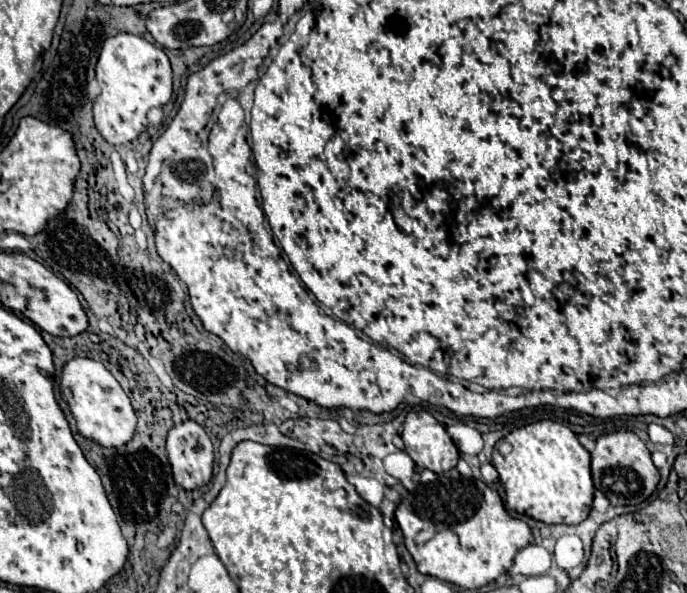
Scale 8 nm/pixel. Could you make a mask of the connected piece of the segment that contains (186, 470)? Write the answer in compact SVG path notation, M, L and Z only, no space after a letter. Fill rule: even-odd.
M184 421L170 429L166 453L174 483L184 491L196 491L210 481L214 449L196 421Z

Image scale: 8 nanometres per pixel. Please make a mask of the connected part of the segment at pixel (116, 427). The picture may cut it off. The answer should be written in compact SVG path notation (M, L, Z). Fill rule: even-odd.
M72 359L64 365L62 381L60 381L60 393L62 399L70 405L70 411L76 419L80 435L104 445L104 447L116 447L126 445L132 441L138 425L136 411L120 387L120 383L112 377L112 373L98 361L92 359Z

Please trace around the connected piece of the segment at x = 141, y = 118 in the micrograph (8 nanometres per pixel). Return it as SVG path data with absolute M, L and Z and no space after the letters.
M130 33L104 41L96 65L96 81L102 85L102 93L92 108L94 125L110 145L134 141L148 125L148 109L164 105L172 97L172 69L166 53L144 37Z

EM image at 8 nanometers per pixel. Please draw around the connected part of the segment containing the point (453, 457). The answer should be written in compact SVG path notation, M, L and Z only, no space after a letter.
M410 411L404 421L402 441L416 467L444 473L456 467L460 451L446 429L428 411Z

